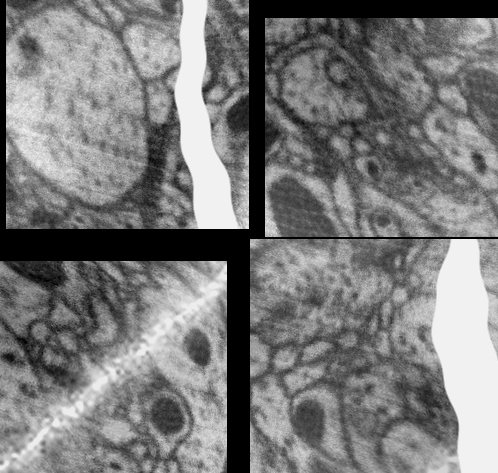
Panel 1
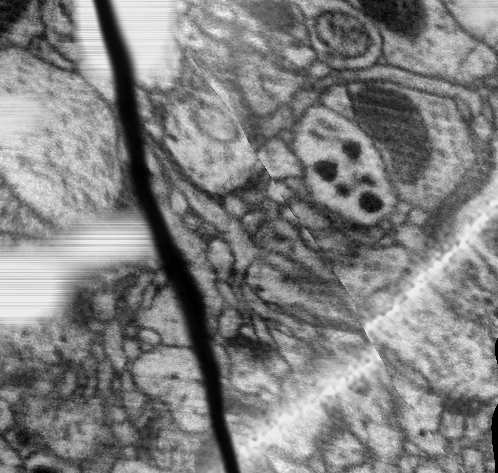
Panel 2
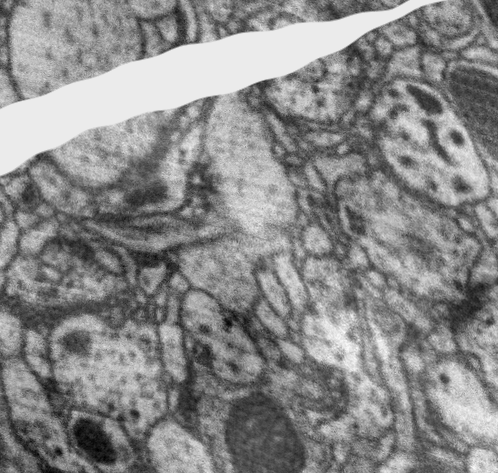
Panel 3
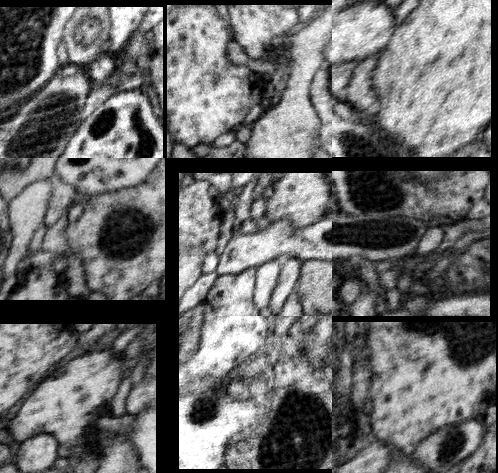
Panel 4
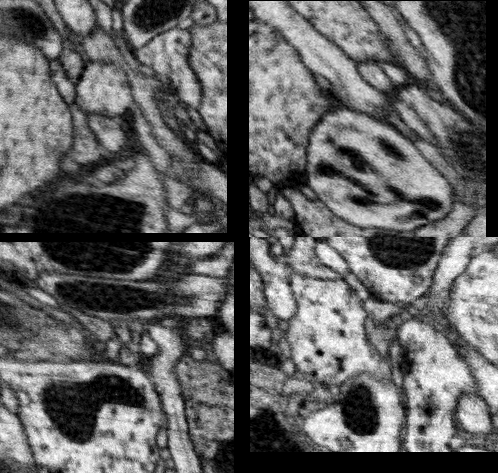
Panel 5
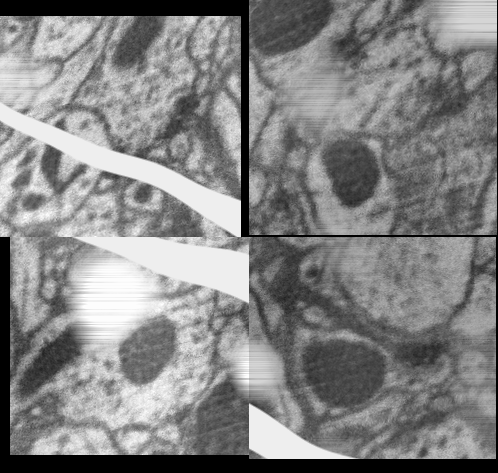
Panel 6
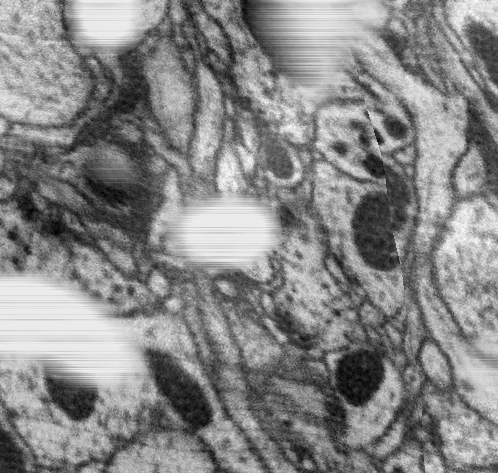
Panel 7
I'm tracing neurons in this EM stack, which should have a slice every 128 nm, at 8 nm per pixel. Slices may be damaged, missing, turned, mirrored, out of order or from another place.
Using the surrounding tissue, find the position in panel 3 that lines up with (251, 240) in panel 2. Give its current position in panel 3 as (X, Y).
(336, 170)

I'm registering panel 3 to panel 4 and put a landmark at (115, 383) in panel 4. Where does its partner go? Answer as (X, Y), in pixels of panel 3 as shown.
(414, 379)

